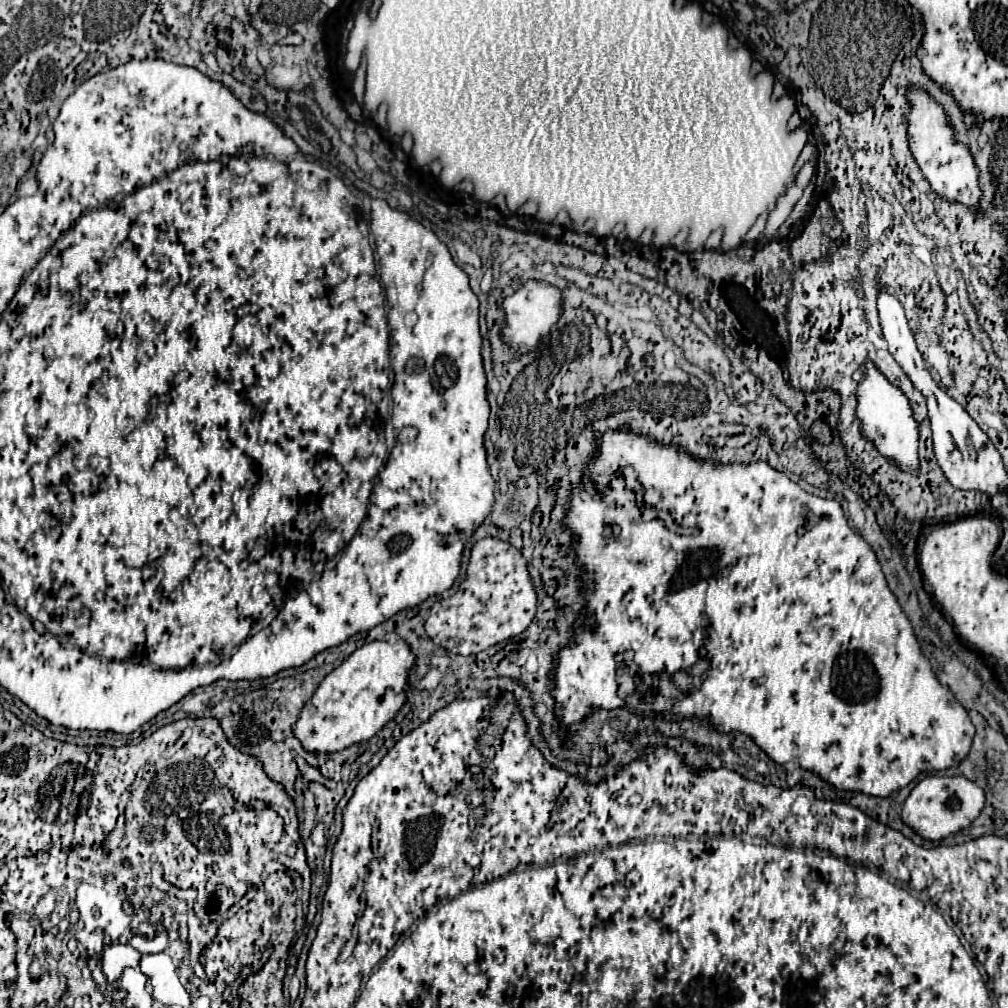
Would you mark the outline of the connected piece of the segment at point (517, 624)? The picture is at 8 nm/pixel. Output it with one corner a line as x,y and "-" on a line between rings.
483,538
475,542
467,566
467,578
459,590
433,604
425,630
429,638
449,652
476,655
527,630
537,612
537,594
529,564
521,550
499,540

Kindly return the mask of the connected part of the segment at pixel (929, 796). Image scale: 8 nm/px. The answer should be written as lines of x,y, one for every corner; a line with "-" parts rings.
927,776
911,790
901,808
901,820
925,840
941,840
967,828
983,810
983,790
965,776

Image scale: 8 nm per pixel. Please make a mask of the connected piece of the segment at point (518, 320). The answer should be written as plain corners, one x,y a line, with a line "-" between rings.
525,282
513,296
503,300
503,308
507,314
507,326
503,330
503,340
517,348
519,352
529,352
539,344
541,338
549,336
551,322
559,320
561,314
561,290
549,286
547,282

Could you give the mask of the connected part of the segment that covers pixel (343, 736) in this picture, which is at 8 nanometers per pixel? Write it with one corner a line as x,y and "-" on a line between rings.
401,638
395,640
395,644
385,640
363,644
339,668
325,676
313,698
303,706
293,734
301,740
305,750
325,754
369,740
389,724
405,704
415,660
411,646

